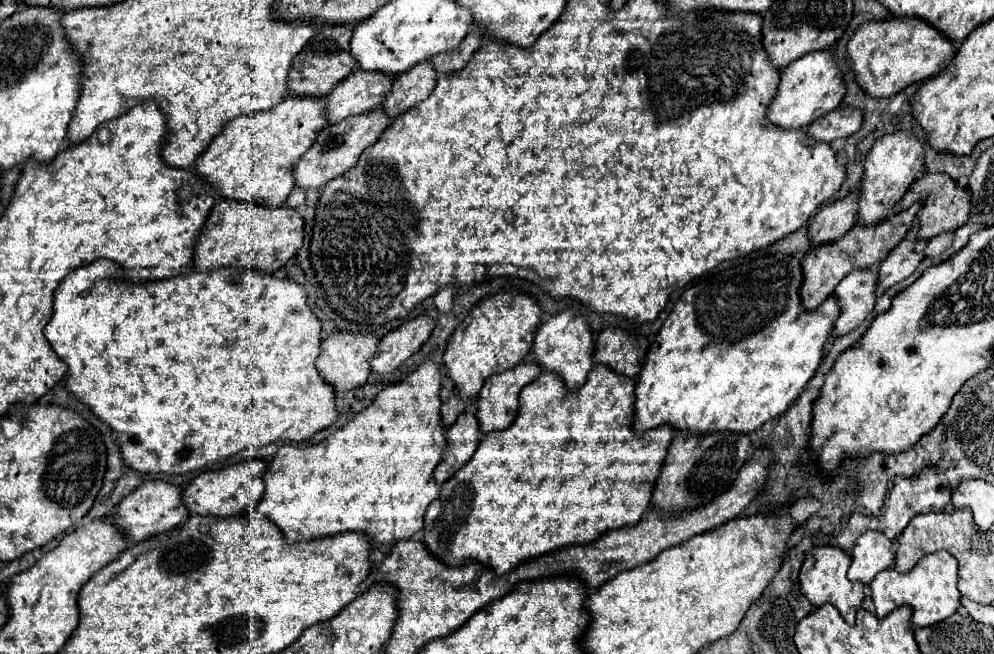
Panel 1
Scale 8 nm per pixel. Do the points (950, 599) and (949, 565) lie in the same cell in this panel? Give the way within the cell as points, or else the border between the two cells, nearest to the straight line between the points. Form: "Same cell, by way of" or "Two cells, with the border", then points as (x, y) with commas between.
Same cell, by way of (948, 601), (939, 589)

